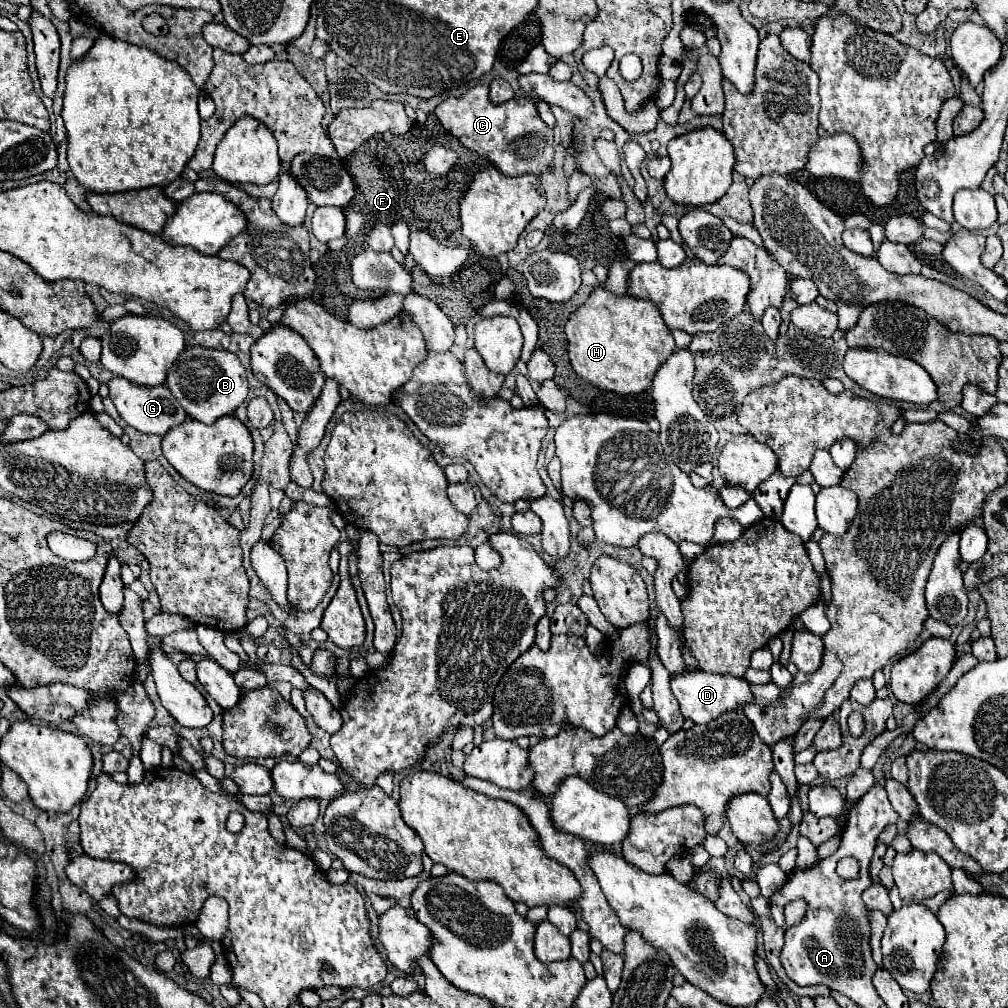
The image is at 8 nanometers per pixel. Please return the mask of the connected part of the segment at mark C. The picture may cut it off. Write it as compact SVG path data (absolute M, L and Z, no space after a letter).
M478 84L458 98L446 98L440 102L436 106L436 116L466 148L486 156L488 162L496 164L506 176L542 174L550 168L554 158L552 128L542 122L536 102L530 98L516 96L504 104L494 104L488 100L488 84Z

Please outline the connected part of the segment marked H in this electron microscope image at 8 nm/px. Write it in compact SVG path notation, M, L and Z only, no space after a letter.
M598 286L588 300L570 314L564 330L570 364L576 374L602 390L624 396L648 390L662 360L676 348L670 328L664 324L654 304L628 294L616 296L602 286Z

